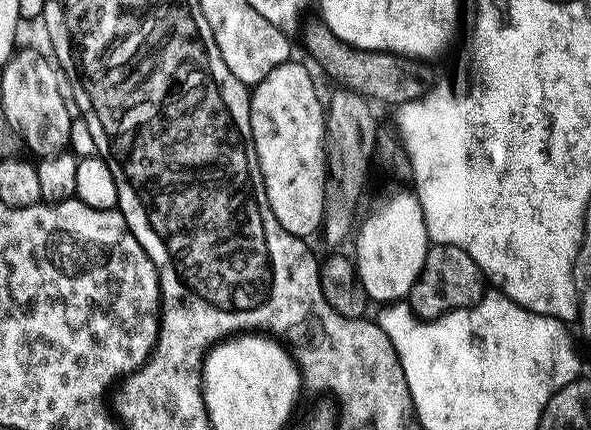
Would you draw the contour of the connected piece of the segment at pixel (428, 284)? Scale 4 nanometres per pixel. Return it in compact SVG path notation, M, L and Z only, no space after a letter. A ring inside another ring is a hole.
M436 243L428 246L425 265L409 296L409 306L420 319L436 319L439 315L477 305L485 294L483 283L483 270L477 261L473 261L473 257L469 257L469 253L465 253L465 249L448 243ZM435 281L439 281L439 285L435 285Z

